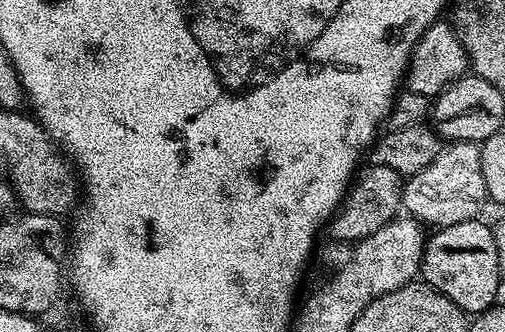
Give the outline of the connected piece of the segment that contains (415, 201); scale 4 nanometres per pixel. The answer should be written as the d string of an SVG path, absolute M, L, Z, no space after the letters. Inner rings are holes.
M456 141L447 144L416 175L402 186L402 209L423 226L441 227L475 220L488 205L484 175L480 172L480 144L477 141Z

